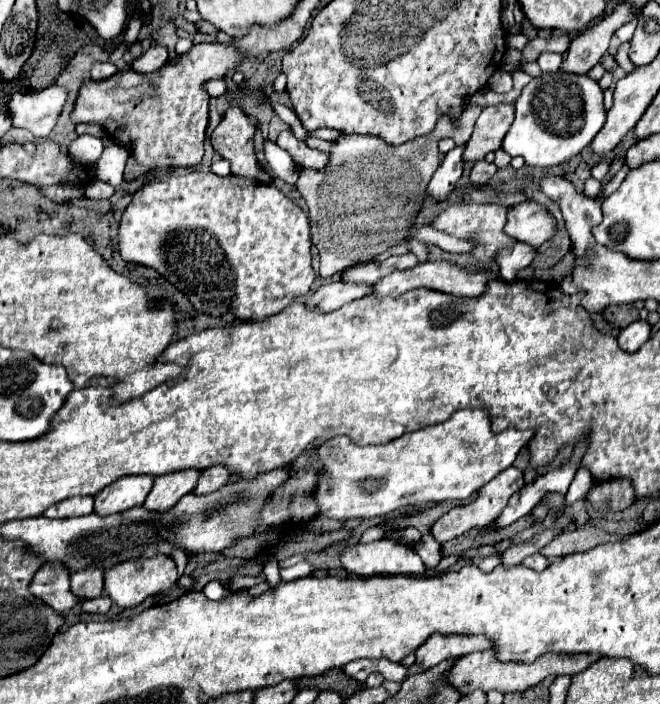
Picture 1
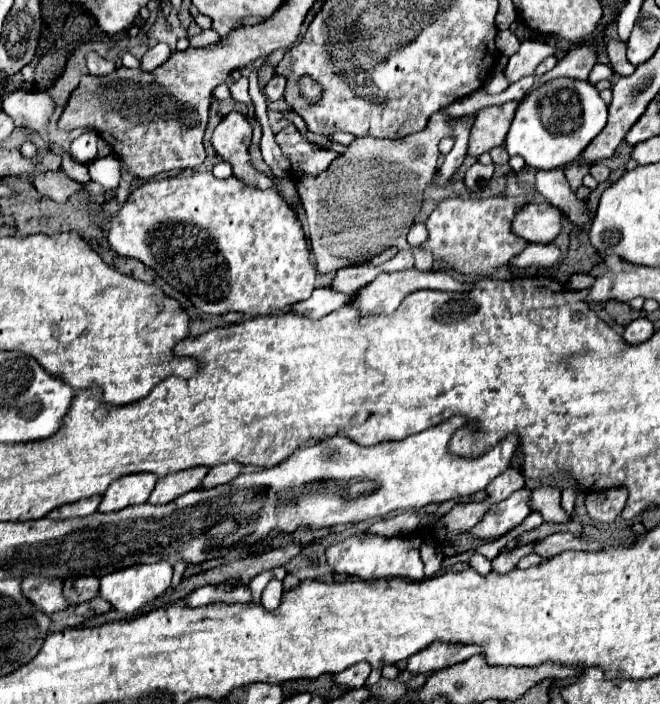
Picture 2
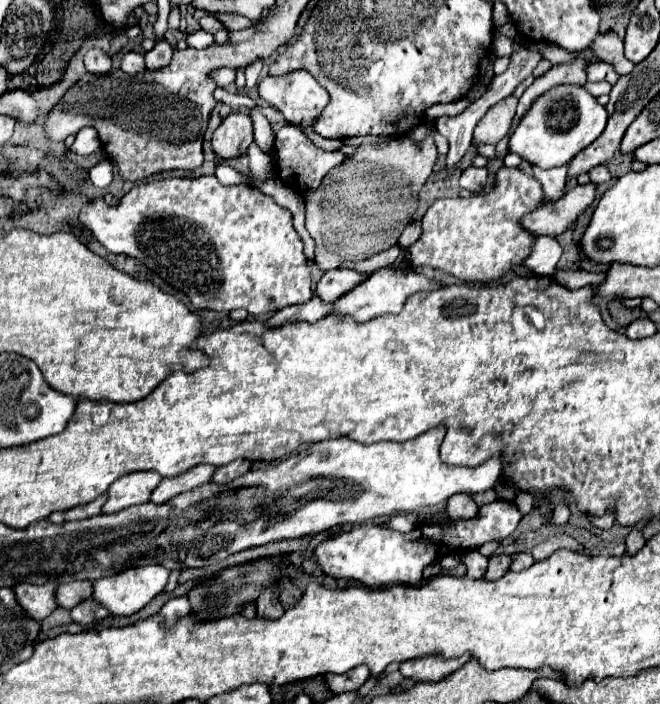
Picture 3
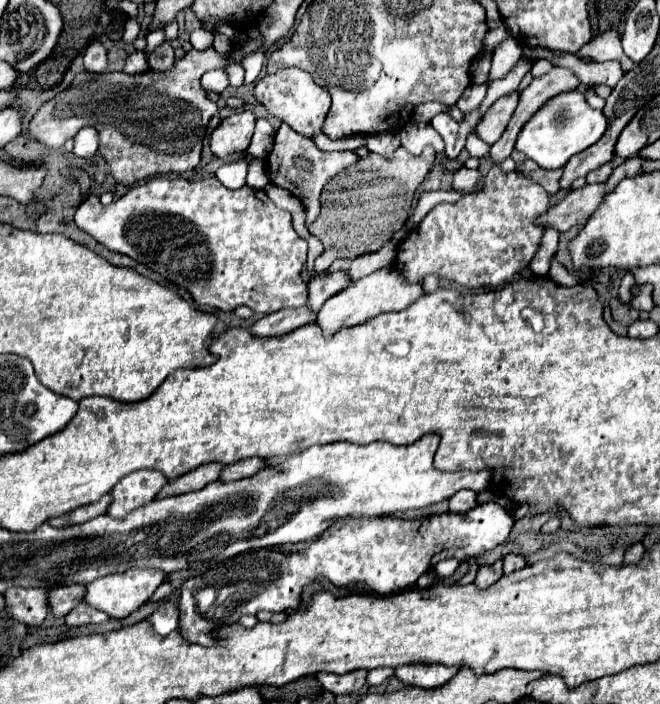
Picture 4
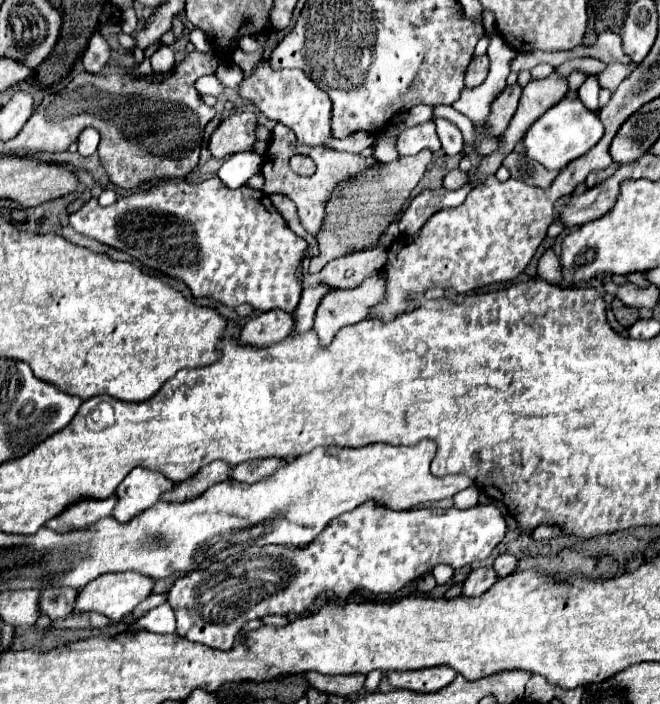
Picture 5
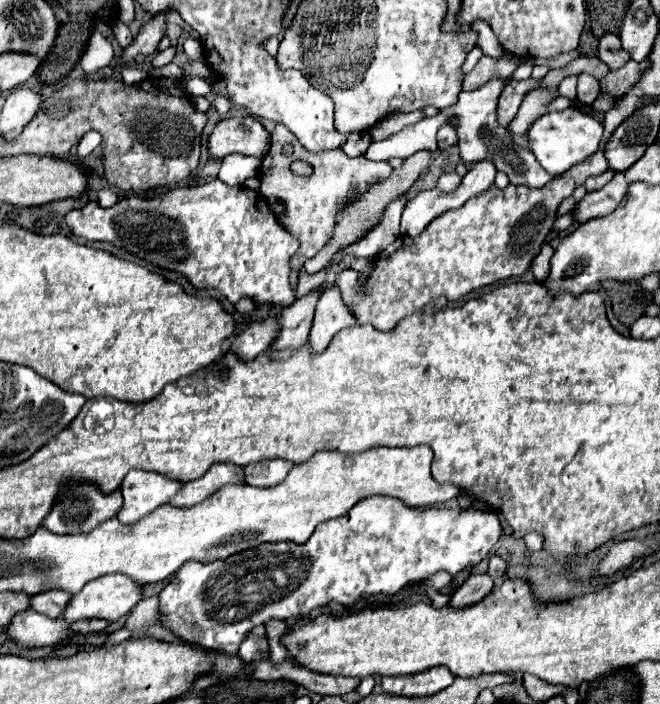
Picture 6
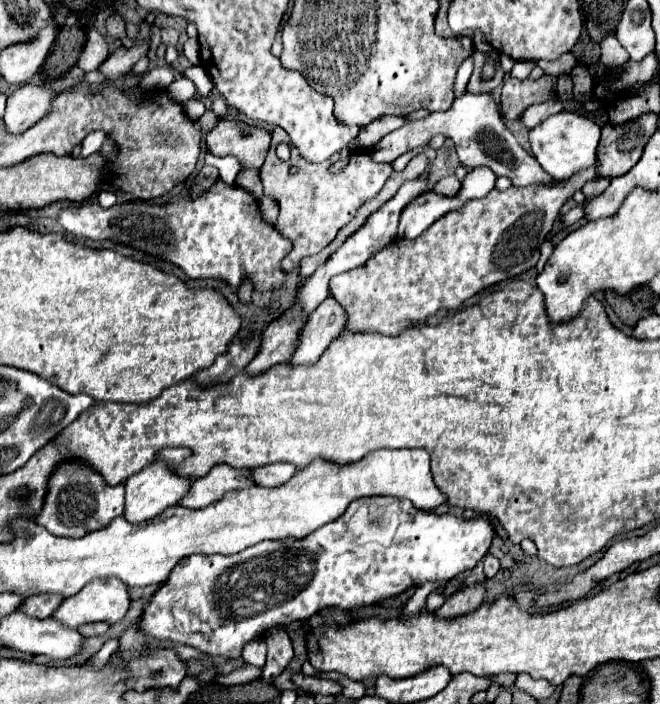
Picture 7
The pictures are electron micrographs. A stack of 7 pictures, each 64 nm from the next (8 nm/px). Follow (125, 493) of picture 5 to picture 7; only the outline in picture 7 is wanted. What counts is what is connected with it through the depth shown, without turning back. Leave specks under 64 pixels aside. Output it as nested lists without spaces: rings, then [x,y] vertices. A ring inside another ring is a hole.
[[[164,448],[158,456],[158,460],[150,466],[146,466],[144,470],[136,472],[134,476],[130,476],[124,486],[126,486],[126,508],[124,508],[124,518],[132,524],[138,524],[138,522],[144,522],[144,520],[150,520],[152,516],[156,516],[158,512],[178,504],[178,500],[188,492],[192,480],[190,478],[182,478],[178,474],[174,474],[170,470],[170,462],[180,462],[184,458],[190,456],[190,450],[188,448]]]

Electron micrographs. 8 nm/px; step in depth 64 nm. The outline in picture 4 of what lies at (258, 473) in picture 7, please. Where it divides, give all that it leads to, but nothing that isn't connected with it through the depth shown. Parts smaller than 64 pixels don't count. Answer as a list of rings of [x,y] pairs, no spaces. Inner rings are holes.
[[[246,458],[246,460],[238,460],[230,466],[224,466],[224,472],[220,472],[220,482],[232,482],[232,480],[240,480],[244,476],[252,476],[258,470],[266,468],[266,460],[262,458]]]

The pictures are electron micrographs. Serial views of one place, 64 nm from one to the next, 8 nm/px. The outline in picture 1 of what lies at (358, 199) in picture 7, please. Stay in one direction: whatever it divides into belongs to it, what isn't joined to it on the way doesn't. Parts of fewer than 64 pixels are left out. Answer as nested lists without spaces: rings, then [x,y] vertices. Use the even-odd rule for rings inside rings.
[[[284,130],[278,136],[278,146],[284,148],[300,168],[316,168],[318,170],[318,168],[324,168],[324,164],[328,162],[328,154],[308,148],[302,140],[298,140],[292,134],[292,130]]]

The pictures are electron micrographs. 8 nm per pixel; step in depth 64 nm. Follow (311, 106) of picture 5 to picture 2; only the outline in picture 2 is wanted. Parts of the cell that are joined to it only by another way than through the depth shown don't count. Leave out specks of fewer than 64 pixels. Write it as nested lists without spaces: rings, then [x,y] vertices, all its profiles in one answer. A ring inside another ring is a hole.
[[[304,76],[304,80],[300,80],[300,88],[302,88],[304,98],[310,98],[310,100],[318,100],[322,94],[320,86],[314,80],[310,80],[308,76]],[[272,78],[266,88],[264,88],[264,94],[266,98],[270,100],[278,100],[284,96],[284,90],[286,90],[286,78]]]

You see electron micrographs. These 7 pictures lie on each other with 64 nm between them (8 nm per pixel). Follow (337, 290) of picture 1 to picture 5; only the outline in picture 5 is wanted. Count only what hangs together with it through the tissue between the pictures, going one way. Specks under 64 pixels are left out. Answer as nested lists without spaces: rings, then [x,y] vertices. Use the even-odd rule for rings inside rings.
[[[272,310],[268,314],[260,314],[258,318],[252,318],[242,334],[240,340],[250,346],[270,346],[280,340],[284,340],[294,330],[294,316],[282,310]]]

